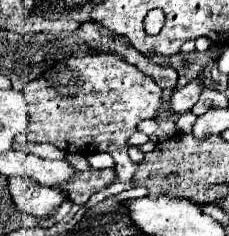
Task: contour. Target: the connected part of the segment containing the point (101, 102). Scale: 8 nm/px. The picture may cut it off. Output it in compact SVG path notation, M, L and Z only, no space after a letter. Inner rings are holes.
M86 52L84 56L58 62L28 82L24 98L30 114L24 142L48 142L70 154L108 152L114 158L120 180L114 180L108 190L94 194L84 205L86 208L130 188L128 178L136 172L136 164L128 158L128 138L142 120L158 116L162 108L162 88L150 76L144 76L136 66L130 66L112 52Z

